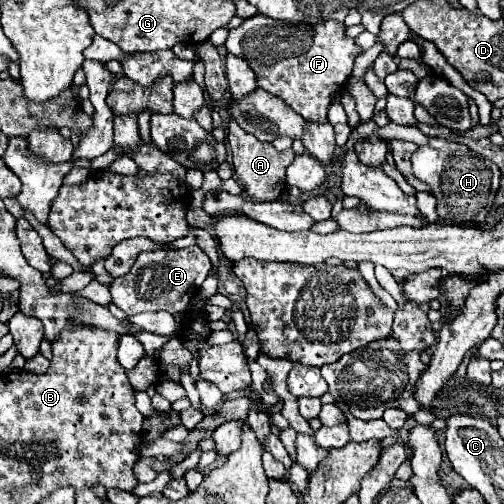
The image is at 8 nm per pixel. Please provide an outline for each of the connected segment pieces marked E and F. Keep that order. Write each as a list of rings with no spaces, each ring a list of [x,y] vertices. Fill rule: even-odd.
[[[197,245],[185,249],[161,249],[151,253],[143,251],[139,253],[129,273],[113,279],[111,297],[113,303],[127,317],[133,317],[143,311],[169,311],[177,315],[189,307],[191,297],[205,281],[209,269],[211,269],[211,261]]]
[[[265,15],[249,17],[231,29],[225,47],[231,55],[249,61],[261,89],[283,99],[307,121],[327,121],[331,97],[343,89],[351,75],[353,61],[361,53],[355,41],[345,37],[343,23],[283,23]]]

